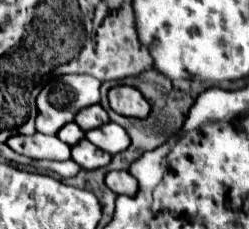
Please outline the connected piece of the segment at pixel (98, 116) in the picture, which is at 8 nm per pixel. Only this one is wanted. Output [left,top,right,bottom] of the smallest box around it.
[75,104,109,132]

